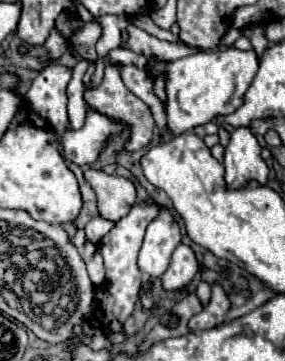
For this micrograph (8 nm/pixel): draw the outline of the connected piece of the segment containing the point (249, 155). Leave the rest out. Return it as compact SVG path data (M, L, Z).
M236 128L224 152L224 180L230 190L250 186L250 182L266 184L268 166L260 156L260 144L248 128Z

